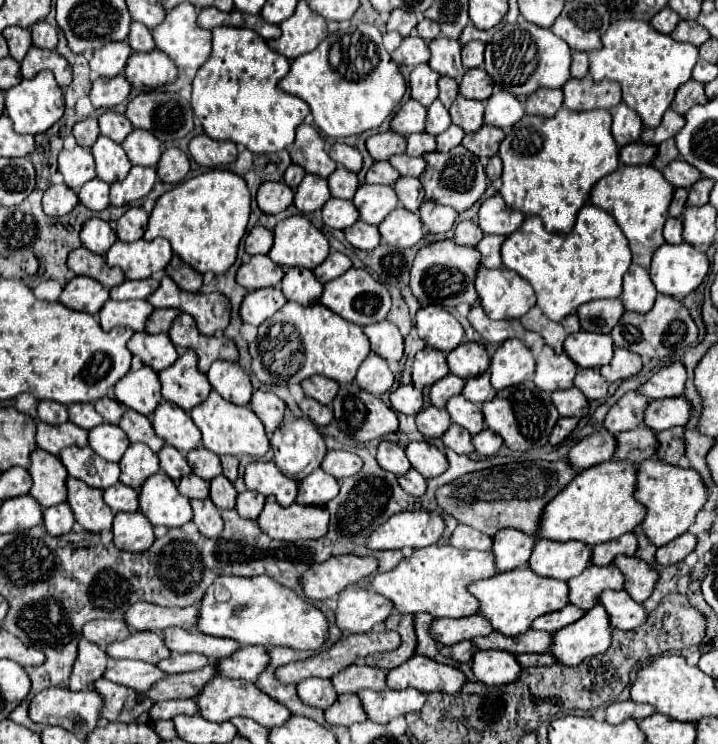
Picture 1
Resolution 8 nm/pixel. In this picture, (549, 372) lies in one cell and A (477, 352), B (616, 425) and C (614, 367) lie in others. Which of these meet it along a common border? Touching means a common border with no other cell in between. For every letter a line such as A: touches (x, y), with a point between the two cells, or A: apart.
A: apart
B: apart
C: apart

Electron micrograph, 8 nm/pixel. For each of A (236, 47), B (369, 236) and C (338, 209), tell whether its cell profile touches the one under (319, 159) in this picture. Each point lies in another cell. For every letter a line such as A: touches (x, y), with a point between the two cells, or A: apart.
A: touches (294, 134)
B: apart
C: apart

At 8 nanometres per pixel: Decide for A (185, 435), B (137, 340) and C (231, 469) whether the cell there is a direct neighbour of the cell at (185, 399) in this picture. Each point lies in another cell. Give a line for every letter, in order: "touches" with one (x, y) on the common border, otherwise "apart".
A: touches (177, 405)
B: touches (169, 365)
C: apart

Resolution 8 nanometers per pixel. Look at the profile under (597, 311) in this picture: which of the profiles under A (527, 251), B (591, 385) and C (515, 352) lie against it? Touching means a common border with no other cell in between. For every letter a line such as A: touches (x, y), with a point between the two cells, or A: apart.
A: touches (596, 299)
B: apart
C: apart

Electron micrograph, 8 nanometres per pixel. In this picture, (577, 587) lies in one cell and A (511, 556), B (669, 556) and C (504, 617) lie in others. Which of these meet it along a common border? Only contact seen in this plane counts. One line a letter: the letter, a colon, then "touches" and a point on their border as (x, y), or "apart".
A: apart
B: apart
C: touches (569, 591)

